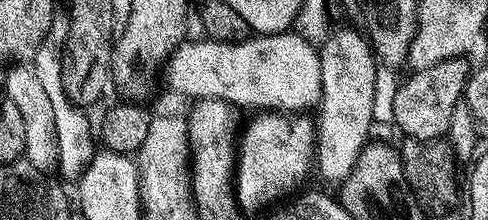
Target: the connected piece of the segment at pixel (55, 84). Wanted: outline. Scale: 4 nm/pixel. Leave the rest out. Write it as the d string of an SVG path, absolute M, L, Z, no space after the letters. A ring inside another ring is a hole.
M48 32L45 37L42 38L39 46L36 47L36 54L31 58L31 68L33 74L39 78L43 83L43 91L46 91L50 96L51 105L55 110L55 125L56 125L56 141L59 143L59 155L58 168L60 173L62 172L64 177L78 182L89 169L94 158L97 154L97 141L95 138L95 131L91 129L90 121L81 113L76 106L71 104L66 99L65 89L62 87L62 79L65 72L62 67L62 63L59 60L62 52L62 38L55 32ZM45 56L53 58L53 65L49 65L45 69Z

